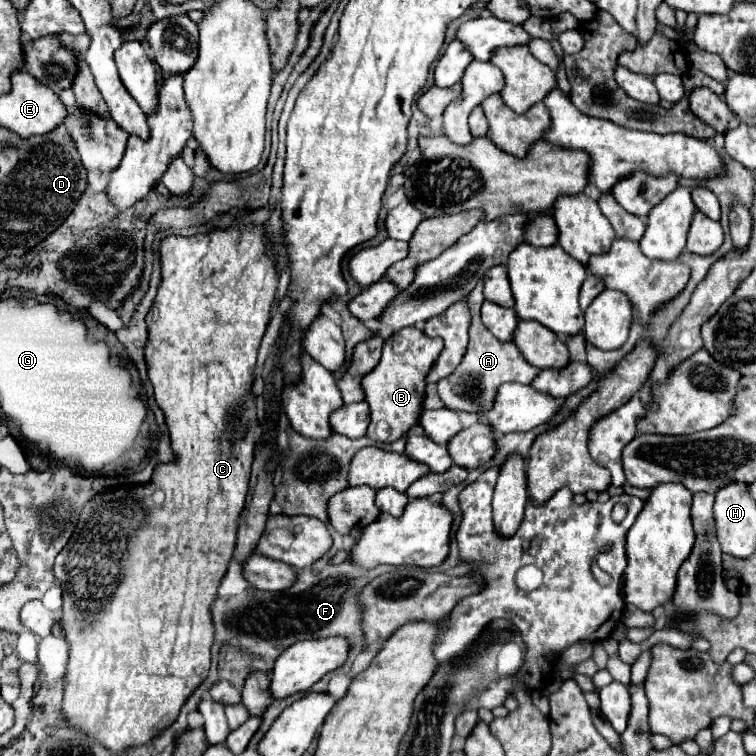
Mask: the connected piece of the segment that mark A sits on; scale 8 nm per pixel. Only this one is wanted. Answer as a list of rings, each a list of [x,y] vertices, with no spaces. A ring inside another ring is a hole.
[[[482,280],[476,284],[476,288],[468,294],[468,308],[470,308],[470,314],[472,314],[472,326],[470,326],[470,342],[468,342],[468,348],[466,348],[466,354],[460,362],[460,366],[446,378],[442,378],[438,382],[438,394],[442,398],[442,402],[446,404],[446,408],[450,410],[462,410],[462,412],[474,412],[474,414],[480,414],[480,412],[488,412],[488,408],[492,408],[494,400],[496,400],[496,388],[504,382],[520,382],[520,384],[530,384],[538,374],[540,370],[530,366],[524,356],[518,352],[516,344],[514,342],[500,342],[480,320],[480,306],[484,302],[484,296],[482,296]],[[464,382],[474,382],[474,386],[464,392],[464,394],[456,394],[456,386],[458,384],[464,384]]]

